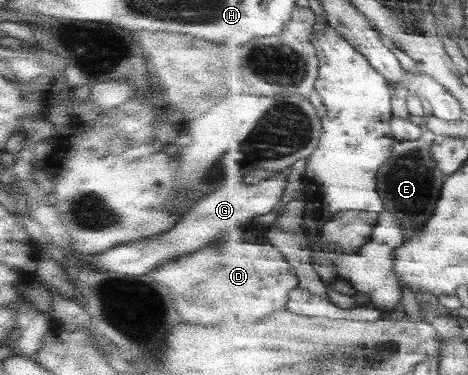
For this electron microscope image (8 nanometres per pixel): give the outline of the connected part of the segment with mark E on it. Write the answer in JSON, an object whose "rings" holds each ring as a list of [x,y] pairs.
{"rings":[[[427,130],[417,140],[397,142],[391,150],[391,155],[377,172],[379,194],[384,197],[385,206],[393,214],[397,214],[406,236],[425,228],[429,218],[436,213],[436,206],[440,202],[444,183],[448,180],[445,174],[437,168],[437,163],[431,155],[433,142],[436,140],[437,137],[431,133],[431,130]]]}

